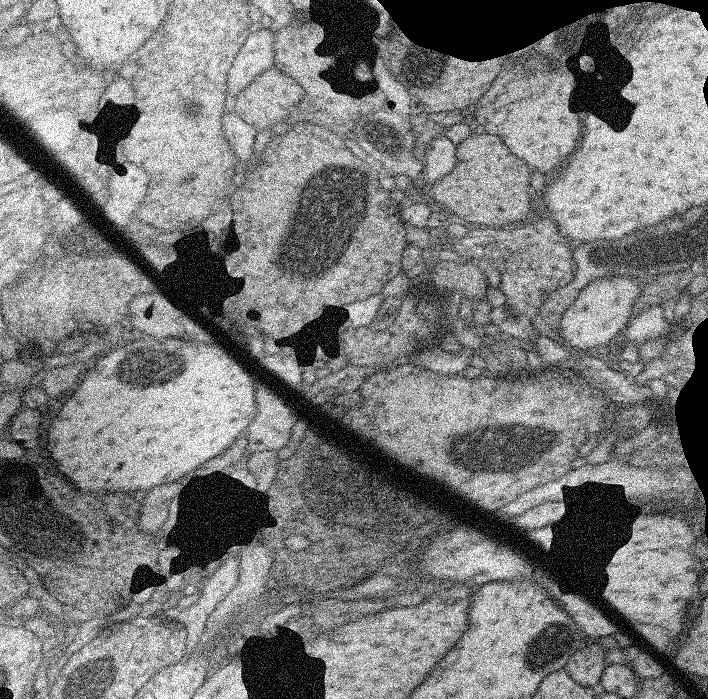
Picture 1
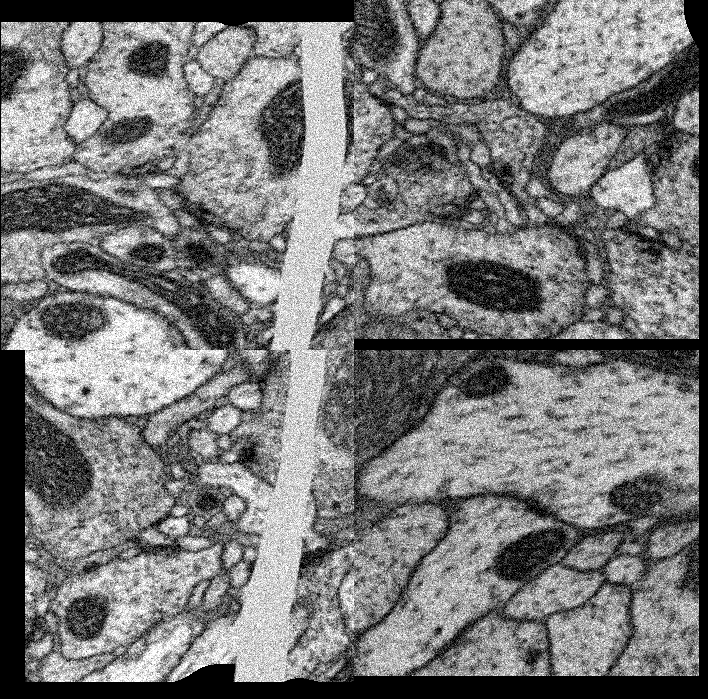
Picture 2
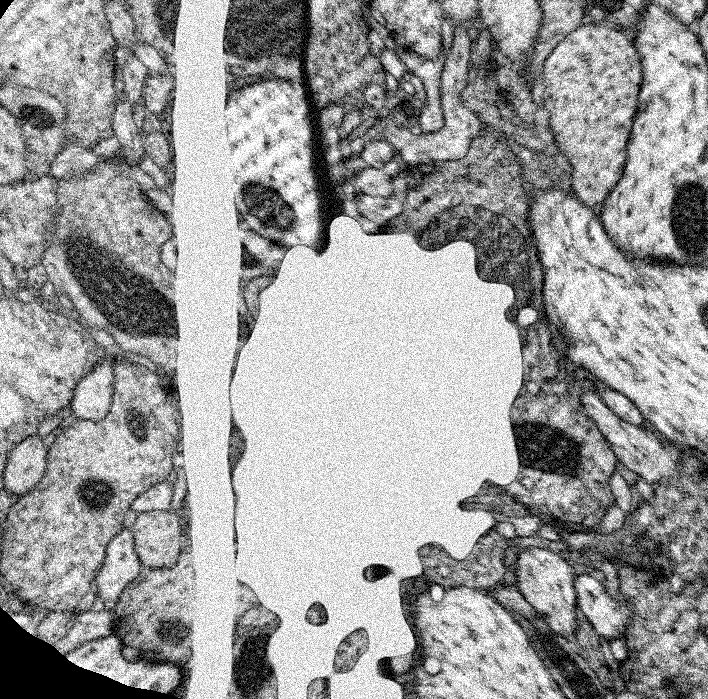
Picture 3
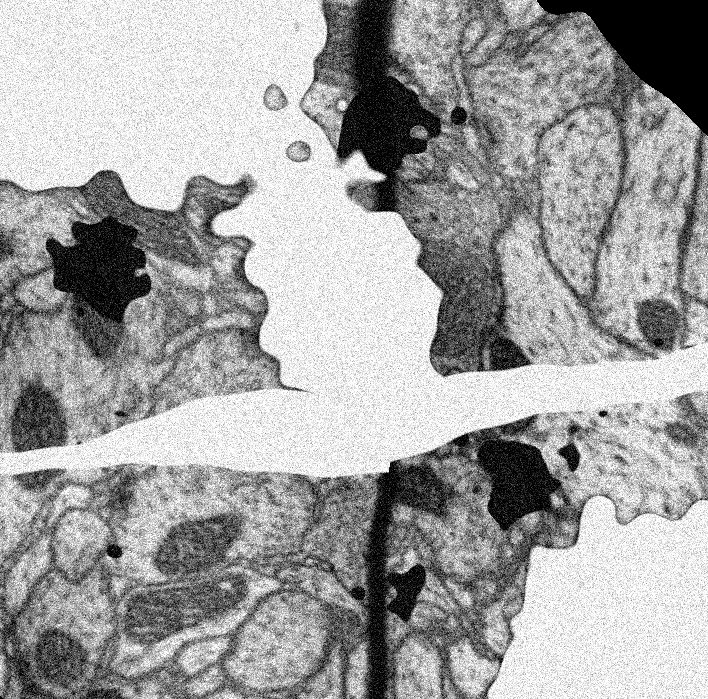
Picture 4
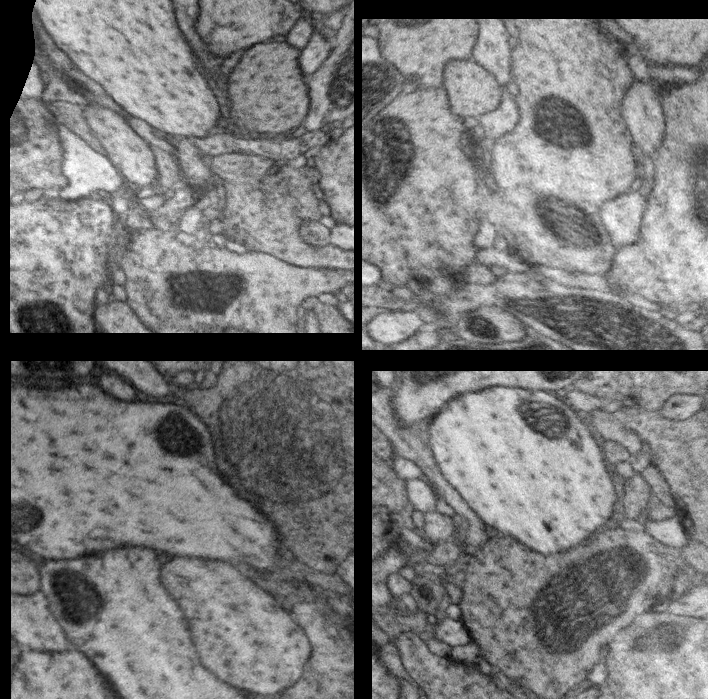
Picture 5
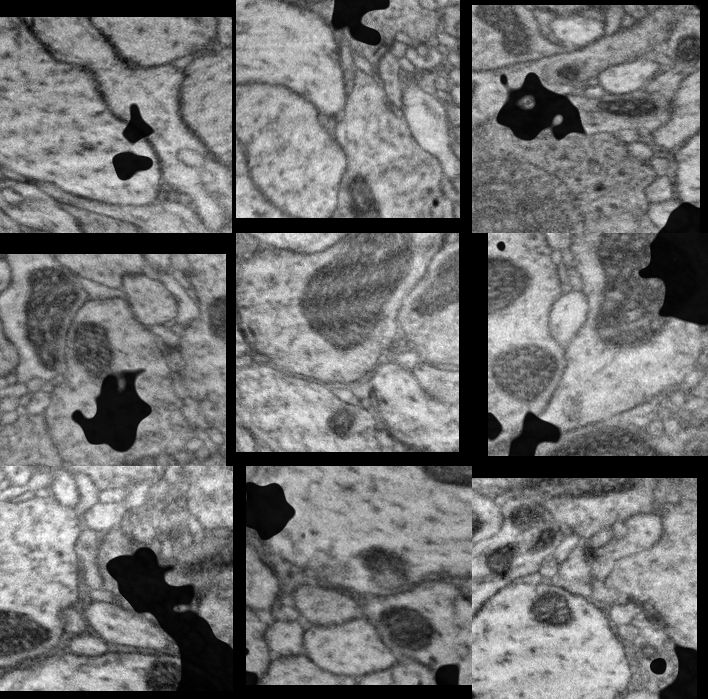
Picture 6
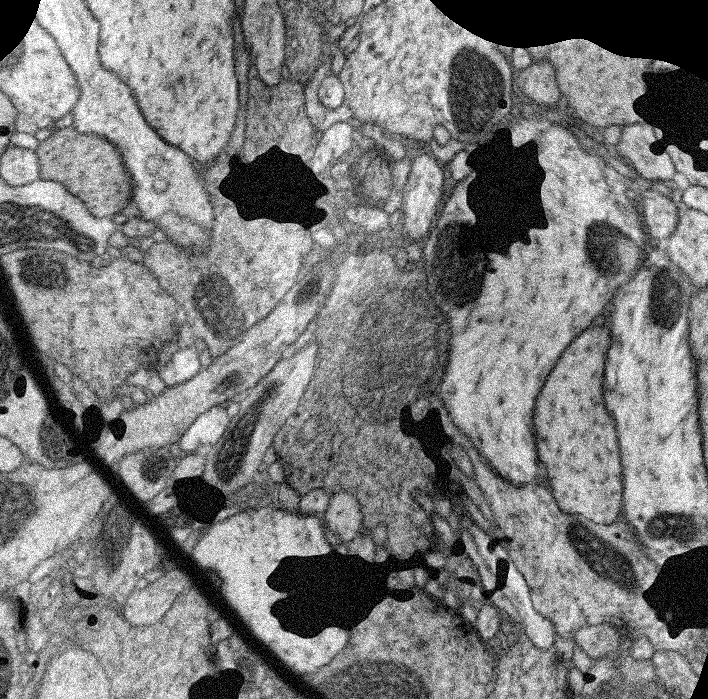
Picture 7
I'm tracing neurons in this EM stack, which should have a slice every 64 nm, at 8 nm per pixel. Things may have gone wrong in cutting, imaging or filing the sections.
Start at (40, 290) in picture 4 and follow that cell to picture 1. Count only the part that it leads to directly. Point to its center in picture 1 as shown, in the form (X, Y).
(130, 184)

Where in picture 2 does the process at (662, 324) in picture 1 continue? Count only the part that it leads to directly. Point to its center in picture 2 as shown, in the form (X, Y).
(629, 190)

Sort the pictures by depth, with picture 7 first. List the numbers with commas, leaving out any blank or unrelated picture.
7, 6, 4, 5, 2, 3, 1

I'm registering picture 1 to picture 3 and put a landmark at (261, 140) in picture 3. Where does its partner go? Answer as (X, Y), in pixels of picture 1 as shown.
(93, 427)

